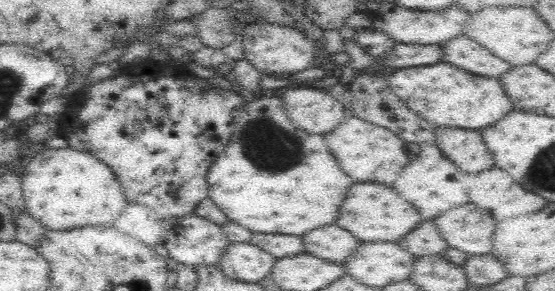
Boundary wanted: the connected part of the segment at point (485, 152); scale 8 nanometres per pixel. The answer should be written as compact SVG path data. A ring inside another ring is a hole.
M434 127L437 148L463 172L477 174L494 168L491 152L473 130L453 127Z

